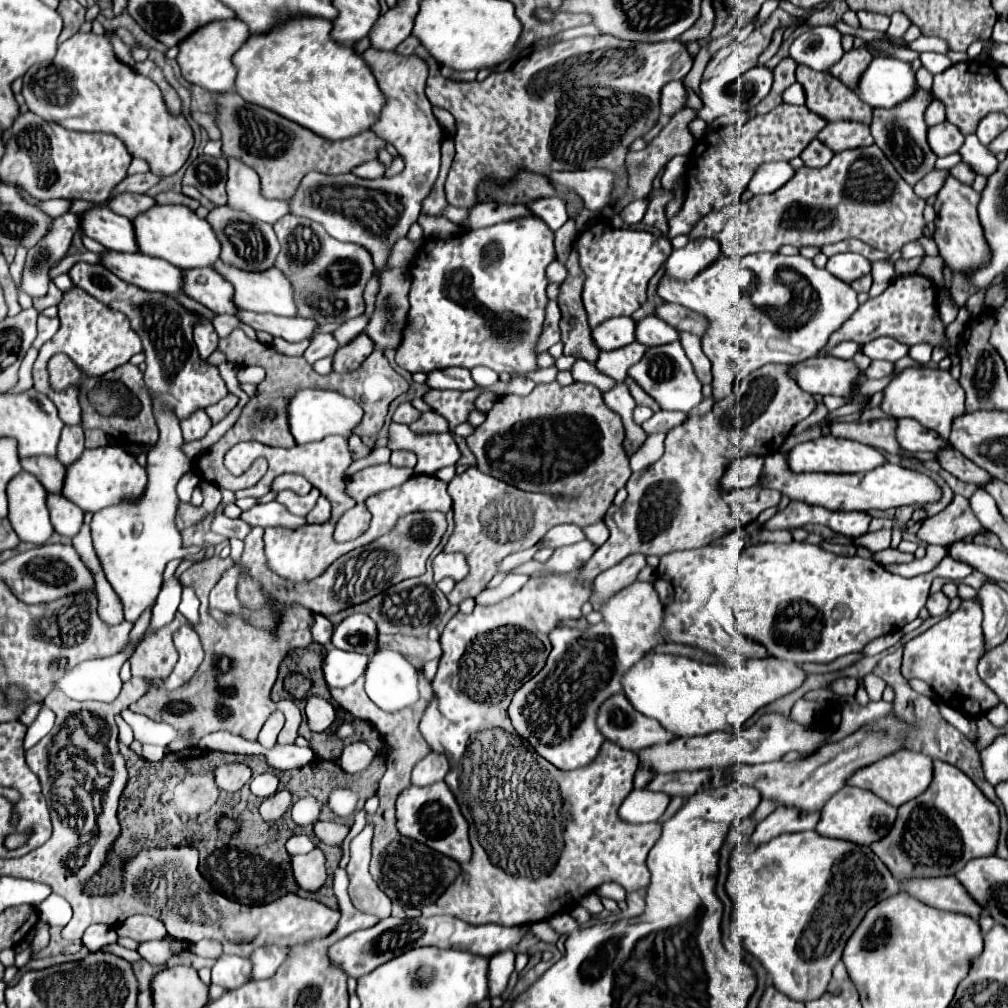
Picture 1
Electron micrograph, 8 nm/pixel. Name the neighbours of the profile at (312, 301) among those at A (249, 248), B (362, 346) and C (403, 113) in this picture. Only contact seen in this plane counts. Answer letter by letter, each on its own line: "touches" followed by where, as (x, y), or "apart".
A: touches (278, 242)
B: apart
C: touches (335, 237)

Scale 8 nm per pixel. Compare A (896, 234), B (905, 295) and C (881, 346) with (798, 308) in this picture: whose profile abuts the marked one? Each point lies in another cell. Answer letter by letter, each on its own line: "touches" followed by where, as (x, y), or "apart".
A: touches (749, 254)
B: touches (838, 329)
C: apart

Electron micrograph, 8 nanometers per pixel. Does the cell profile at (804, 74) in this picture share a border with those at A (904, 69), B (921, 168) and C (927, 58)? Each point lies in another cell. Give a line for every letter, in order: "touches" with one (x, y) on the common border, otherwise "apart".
A: touches (861, 100)
B: touches (871, 116)
C: apart

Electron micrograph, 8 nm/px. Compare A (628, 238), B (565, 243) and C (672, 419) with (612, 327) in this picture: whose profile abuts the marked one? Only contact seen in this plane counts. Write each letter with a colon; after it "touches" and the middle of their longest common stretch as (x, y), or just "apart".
A: touches (610, 318)
B: apart
C: apart

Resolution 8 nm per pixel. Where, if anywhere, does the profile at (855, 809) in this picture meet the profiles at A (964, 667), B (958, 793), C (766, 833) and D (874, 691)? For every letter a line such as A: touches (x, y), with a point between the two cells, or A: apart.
A: apart
B: touches (888, 831)
C: touches (818, 821)
D: apart

